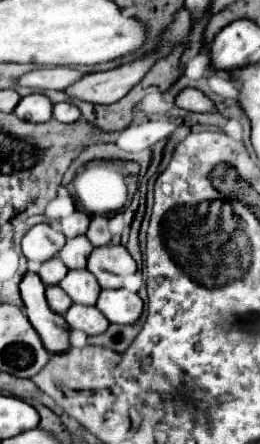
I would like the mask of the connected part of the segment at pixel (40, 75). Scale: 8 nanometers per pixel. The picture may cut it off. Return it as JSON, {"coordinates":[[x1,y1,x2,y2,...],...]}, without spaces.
{"coordinates":[[67,66,37,68,33,72,27,72,23,78,19,78,19,84,35,88,35,90,47,90,47,88,65,90,67,86,75,84,83,76,85,76,85,72,75,70,75,68,67,68]]}

